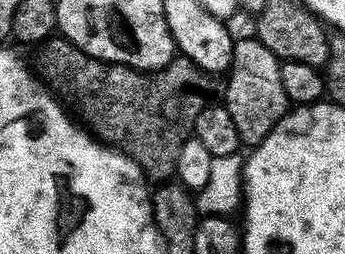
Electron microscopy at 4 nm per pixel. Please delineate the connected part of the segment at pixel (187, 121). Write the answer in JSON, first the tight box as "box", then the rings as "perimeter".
{"box":[37,36,219,184],"perimeter":[[[60,36],[50,38],[37,52],[37,77],[74,115],[78,114],[80,125],[98,143],[127,155],[146,179],[154,178],[157,184],[176,175],[179,151],[193,133],[195,116],[219,94],[214,75],[200,70],[184,56],[174,57],[162,70],[142,72],[88,58]]]}

